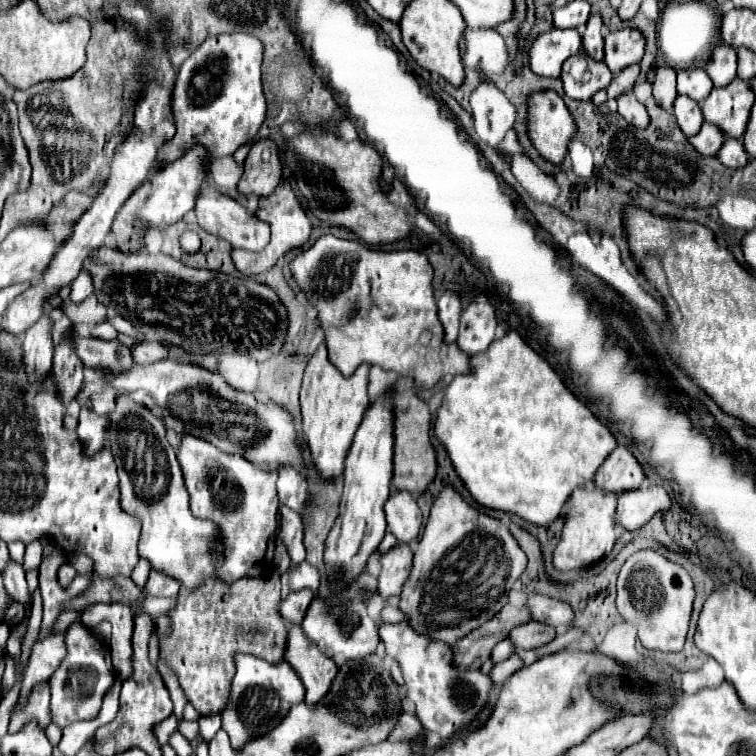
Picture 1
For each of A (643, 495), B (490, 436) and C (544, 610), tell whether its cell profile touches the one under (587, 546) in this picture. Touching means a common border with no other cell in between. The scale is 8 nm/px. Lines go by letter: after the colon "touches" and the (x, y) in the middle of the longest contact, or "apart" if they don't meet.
A: touches (614, 514)
B: touches (577, 488)
C: apart

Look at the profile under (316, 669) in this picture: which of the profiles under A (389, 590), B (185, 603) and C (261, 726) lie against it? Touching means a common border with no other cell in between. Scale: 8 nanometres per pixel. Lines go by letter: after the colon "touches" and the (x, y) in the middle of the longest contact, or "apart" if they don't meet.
A: apart
B: touches (286, 638)
C: touches (298, 677)

